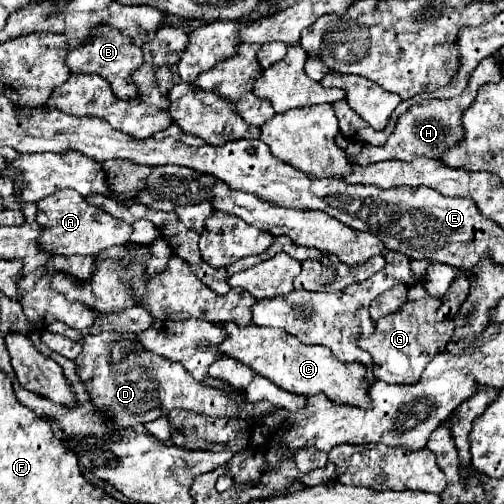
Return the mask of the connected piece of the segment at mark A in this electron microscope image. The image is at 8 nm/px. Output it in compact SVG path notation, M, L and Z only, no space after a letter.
M60 190L54 192L52 196L46 196L44 200L36 202L38 214L36 222L44 228L40 236L40 250L48 254L62 254L62 256L72 256L72 254L90 254L96 256L102 250L116 246L116 244L128 244L132 226L116 220L114 216L108 216L96 206L90 206L76 190Z

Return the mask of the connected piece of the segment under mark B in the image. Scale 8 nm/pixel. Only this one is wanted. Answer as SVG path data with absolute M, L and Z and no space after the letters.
M104 24L104 26L96 28L96 32L92 32L92 36L90 36L90 40L86 44L80 44L74 50L70 50L66 64L76 74L98 74L98 76L104 76L104 80L108 80L112 84L112 92L120 100L136 100L136 96L138 96L136 86L132 84L130 76L132 76L132 72L138 66L144 64L142 48L134 46L132 40L128 40L128 36L120 34L112 26Z

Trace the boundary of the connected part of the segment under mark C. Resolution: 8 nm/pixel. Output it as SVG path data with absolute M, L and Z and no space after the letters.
M222 324L228 330L228 338L220 344L220 350L236 358L244 364L248 364L256 374L272 380L286 392L302 394L302 396L314 396L324 394L328 400L336 404L352 404L352 406L368 406L368 388L370 384L364 380L366 368L360 362L344 364L332 356L330 348L324 346L306 346L294 336L288 336L288 332L282 332L280 328L264 328L256 324L248 326L236 326L236 324Z

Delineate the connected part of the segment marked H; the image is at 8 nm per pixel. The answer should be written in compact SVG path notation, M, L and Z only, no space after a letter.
M482 60L478 64L478 68L472 72L470 82L460 96L450 98L450 100L424 100L424 102L408 108L408 112L398 116L394 132L388 136L388 140L380 148L374 148L368 144L362 146L362 152L354 158L354 162L360 166L382 162L382 160L406 160L406 162L410 162L412 158L418 158L418 156L440 160L448 148L454 148L456 144L460 144L460 140L464 140L464 128L460 124L460 116L464 114L466 108L472 106L472 102L476 100L476 92L484 84L496 82L496 80L500 80L500 70L498 70L496 62L494 60Z

